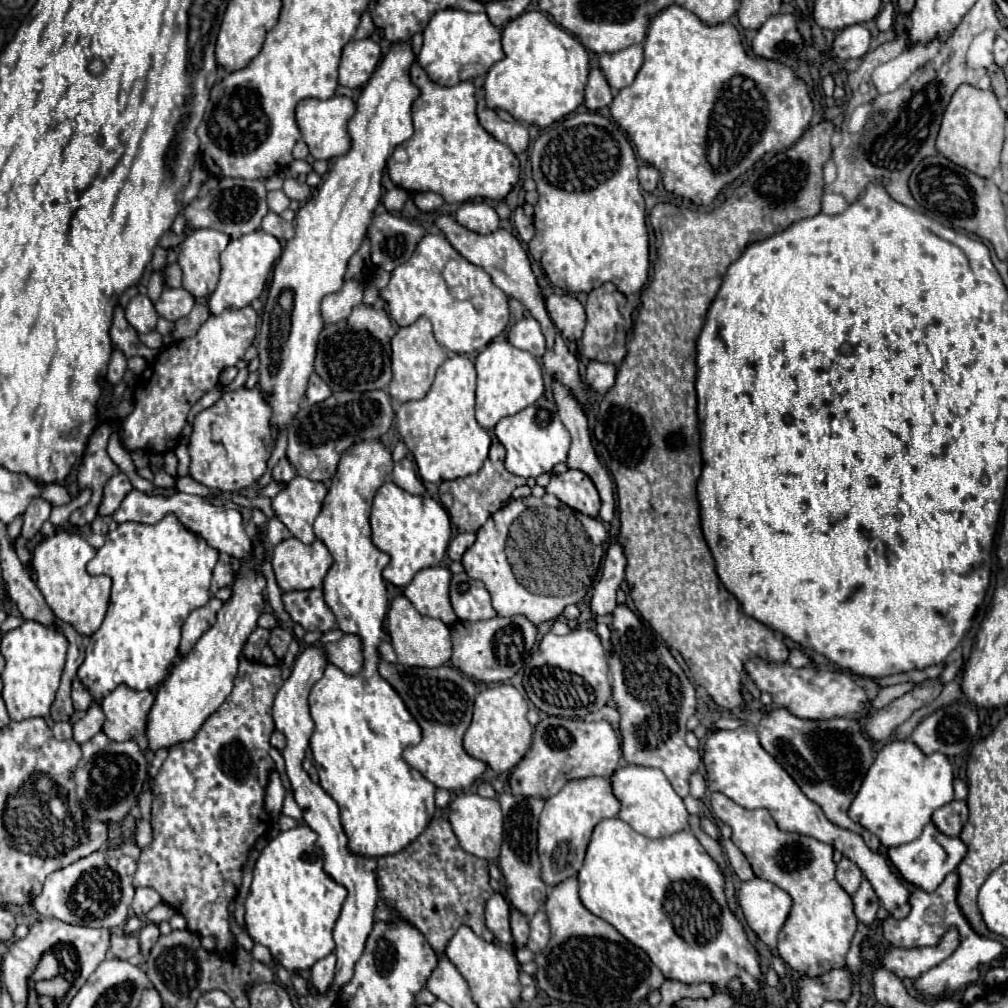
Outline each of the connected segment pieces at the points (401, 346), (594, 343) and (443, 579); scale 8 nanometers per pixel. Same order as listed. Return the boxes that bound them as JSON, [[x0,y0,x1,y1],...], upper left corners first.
[[390,318,448,402],[582,282,632,364],[404,566,458,626]]

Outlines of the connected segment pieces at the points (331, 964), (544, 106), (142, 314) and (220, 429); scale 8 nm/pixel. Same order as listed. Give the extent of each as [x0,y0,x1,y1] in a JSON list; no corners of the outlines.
[[310,952,336,992],[486,10,588,128],[126,294,158,334],[188,388,272,494]]

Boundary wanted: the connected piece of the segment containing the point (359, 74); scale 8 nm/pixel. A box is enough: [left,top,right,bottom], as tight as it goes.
[338,38,380,88]

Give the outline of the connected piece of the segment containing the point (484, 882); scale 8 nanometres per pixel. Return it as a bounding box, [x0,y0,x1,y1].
[376,818,494,956]

